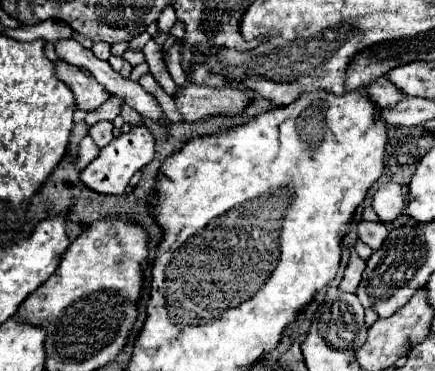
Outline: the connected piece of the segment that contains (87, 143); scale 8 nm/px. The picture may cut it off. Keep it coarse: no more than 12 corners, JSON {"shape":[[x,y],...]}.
{"shape":[[90,135],[80,141],[78,169],[98,157],[100,147]]}

